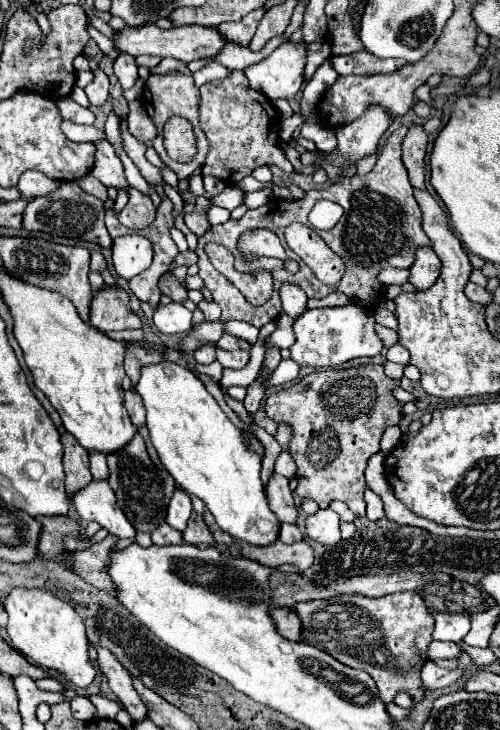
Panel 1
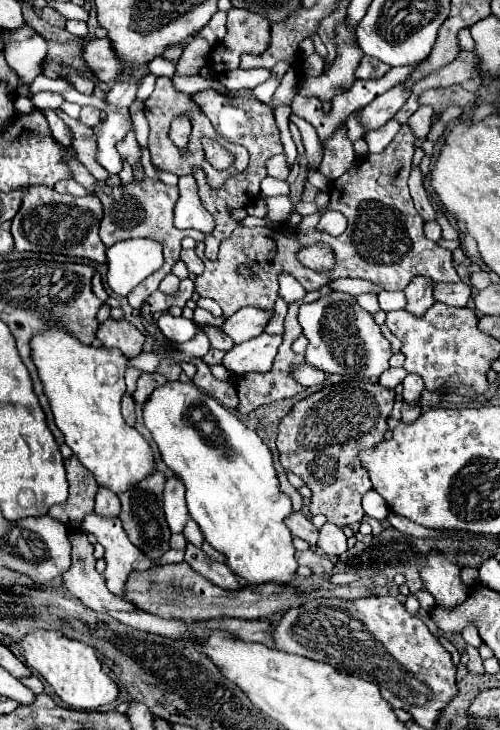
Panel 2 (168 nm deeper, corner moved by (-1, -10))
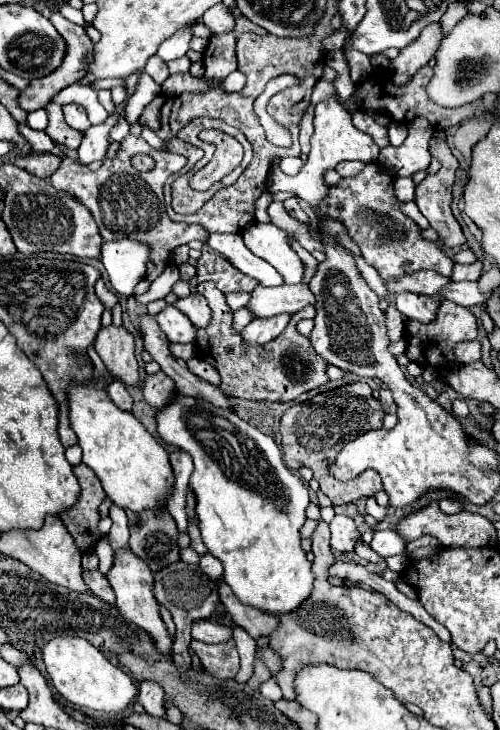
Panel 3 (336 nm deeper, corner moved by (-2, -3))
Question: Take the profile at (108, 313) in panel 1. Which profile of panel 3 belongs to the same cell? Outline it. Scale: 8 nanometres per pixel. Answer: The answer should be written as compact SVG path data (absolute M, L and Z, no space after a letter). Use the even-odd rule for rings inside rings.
M124 326L102 328L96 336L94 350L102 358L104 366L126 386L140 384L138 362L134 356L134 336Z

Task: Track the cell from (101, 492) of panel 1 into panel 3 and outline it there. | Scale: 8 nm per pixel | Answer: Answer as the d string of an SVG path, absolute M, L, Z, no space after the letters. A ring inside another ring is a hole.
M118 550L114 554L114 566L112 570L108 572L108 580L116 592L116 610L126 618L130 620L132 624L136 624L138 628L142 628L152 640L154 640L154 646L158 648L158 652L162 652L164 656L170 656L172 654L172 644L174 644L174 638L168 634L160 614L158 614L158 602L154 598L154 592L152 592L152 586L154 586L154 578L152 578L152 572L148 568L148 564L138 558L132 550Z

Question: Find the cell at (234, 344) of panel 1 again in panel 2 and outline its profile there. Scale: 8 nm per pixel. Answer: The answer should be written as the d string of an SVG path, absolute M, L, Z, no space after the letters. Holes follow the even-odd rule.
M203 327L203 331L209 335L209 341L211 341L211 349L221 349L221 351L229 351L229 349L233 349L233 341L229 339L229 337L225 337L221 331L219 331L219 327Z

